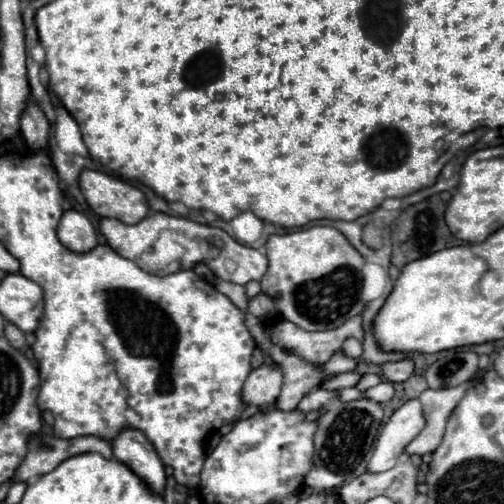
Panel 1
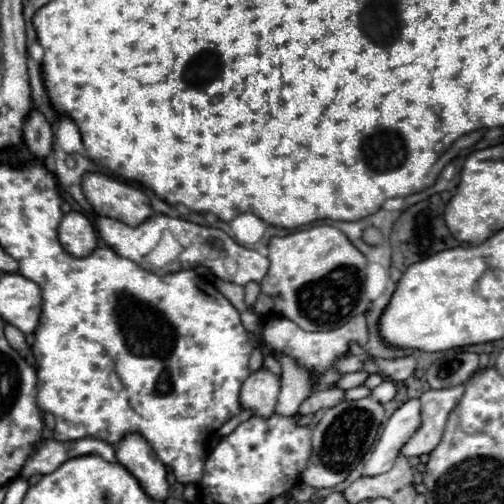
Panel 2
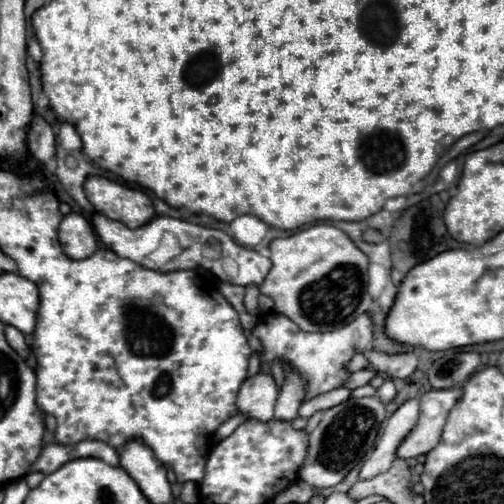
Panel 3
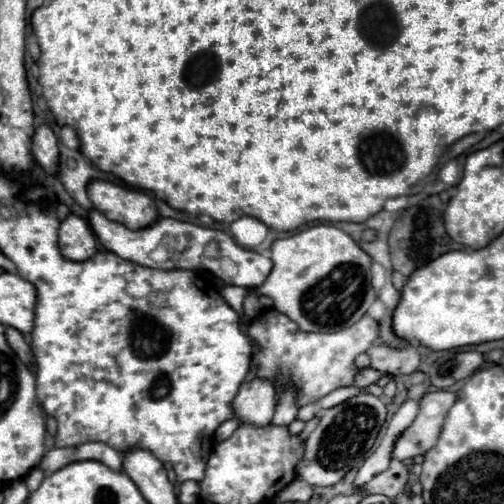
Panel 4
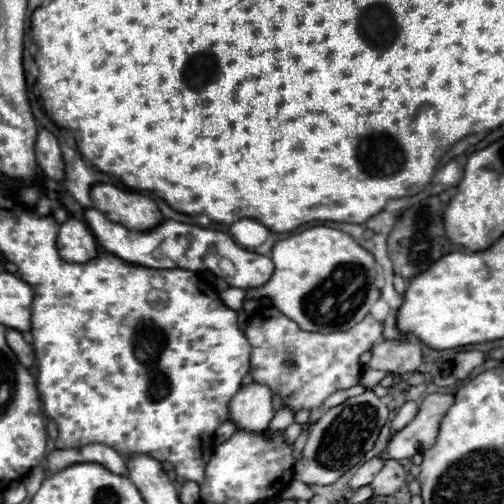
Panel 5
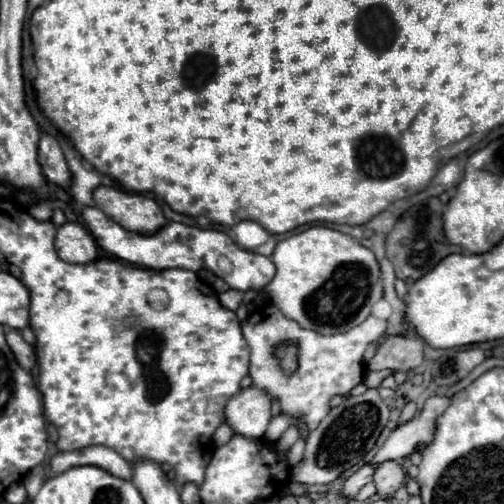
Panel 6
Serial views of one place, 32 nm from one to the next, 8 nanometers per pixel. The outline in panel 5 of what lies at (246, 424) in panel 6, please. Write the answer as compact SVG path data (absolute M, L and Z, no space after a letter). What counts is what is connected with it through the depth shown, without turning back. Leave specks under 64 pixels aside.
M248 384L238 390L238 394L228 404L230 422L236 424L236 430L248 434L262 434L268 428L268 422L274 416L272 410L274 394L262 384Z

